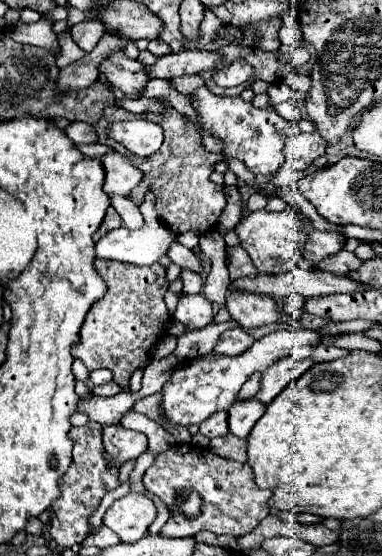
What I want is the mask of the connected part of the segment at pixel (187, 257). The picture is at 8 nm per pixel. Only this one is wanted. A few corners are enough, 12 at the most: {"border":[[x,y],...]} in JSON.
{"border":[[171,242],[167,256],[181,268],[201,272],[201,262],[189,248]]}

